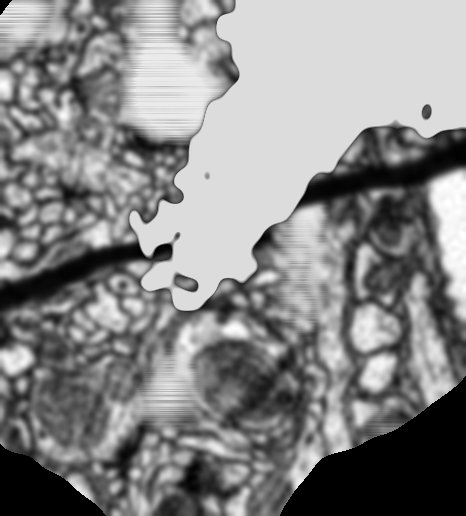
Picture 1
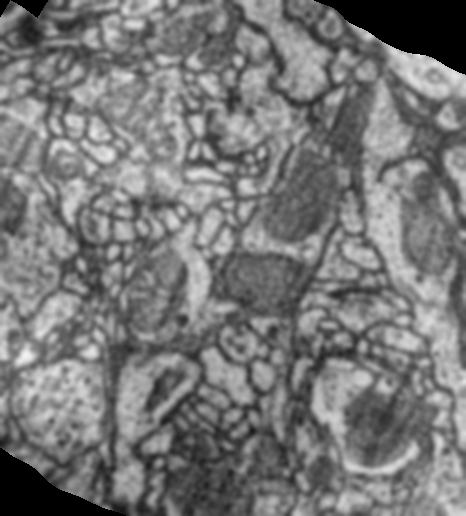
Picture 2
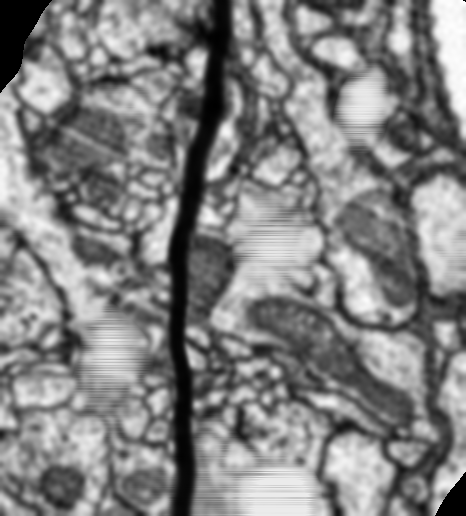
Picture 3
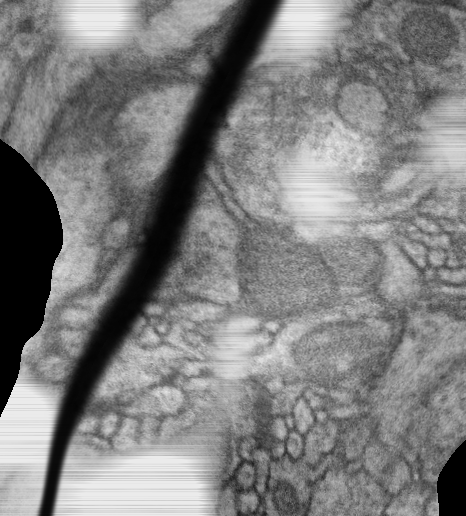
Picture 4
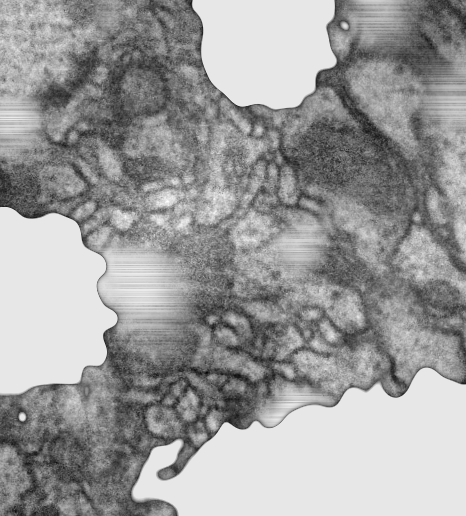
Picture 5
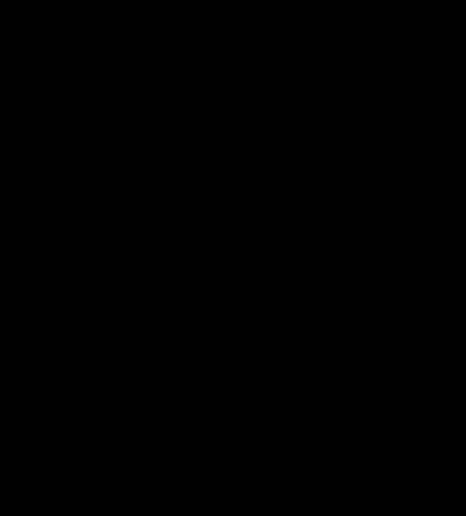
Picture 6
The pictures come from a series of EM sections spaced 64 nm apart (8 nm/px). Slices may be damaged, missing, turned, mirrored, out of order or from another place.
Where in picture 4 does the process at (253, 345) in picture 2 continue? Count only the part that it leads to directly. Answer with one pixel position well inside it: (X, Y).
(352, 258)

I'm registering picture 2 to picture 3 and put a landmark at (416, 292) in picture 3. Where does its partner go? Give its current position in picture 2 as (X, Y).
(437, 173)

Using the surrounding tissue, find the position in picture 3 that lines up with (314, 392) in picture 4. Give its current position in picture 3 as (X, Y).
(159, 374)

